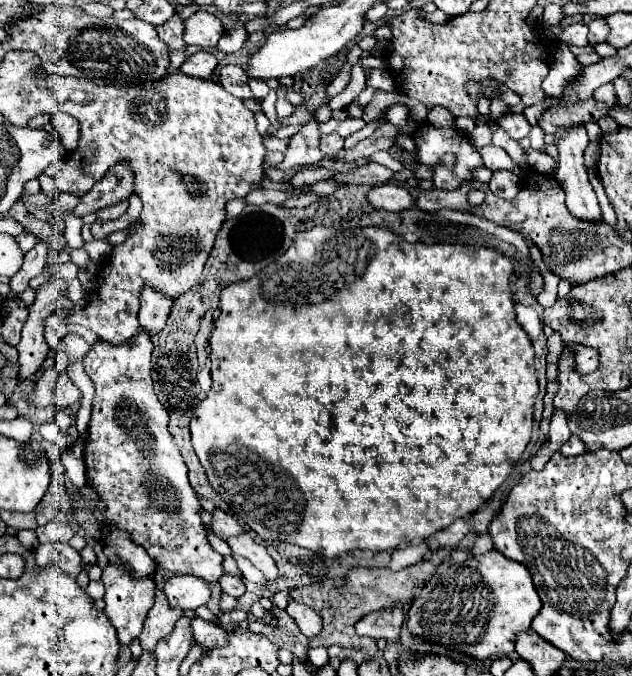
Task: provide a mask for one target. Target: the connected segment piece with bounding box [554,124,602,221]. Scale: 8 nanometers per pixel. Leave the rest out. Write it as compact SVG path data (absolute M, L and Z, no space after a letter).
M572 125L572 127L560 127L556 133L556 147L558 147L558 153L560 153L560 163L554 171L554 177L556 181L560 183L560 187L566 191L566 207L572 211L574 217L580 217L580 219L602 219L602 213L600 213L600 207L598 207L598 199L596 199L596 193L592 189L592 185L588 183L588 173L586 173L586 167L584 167L584 159L582 159L582 153L588 145L588 133L584 129L584 125Z

